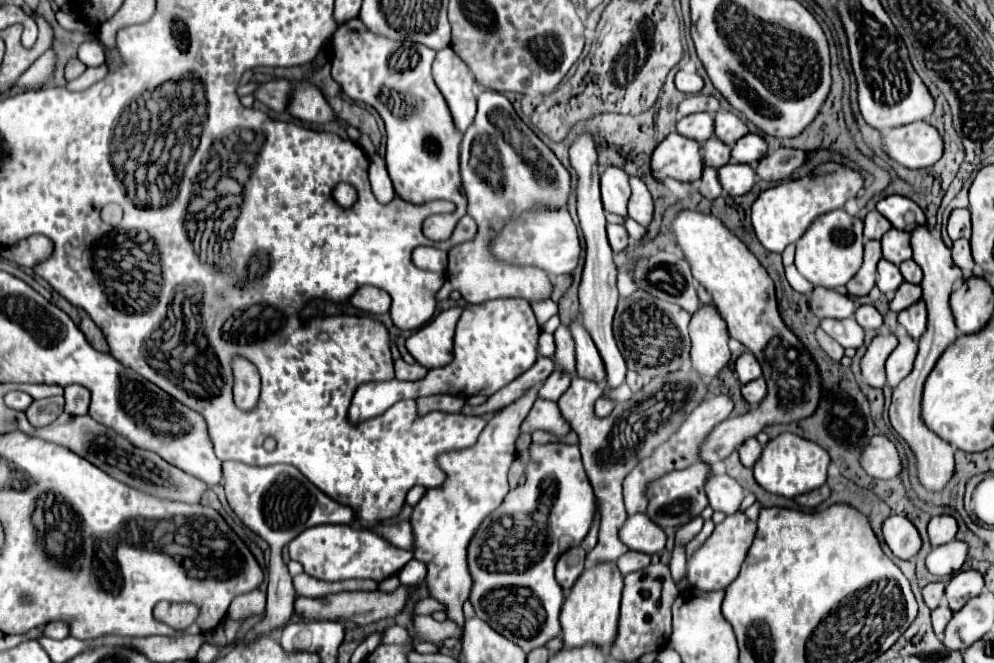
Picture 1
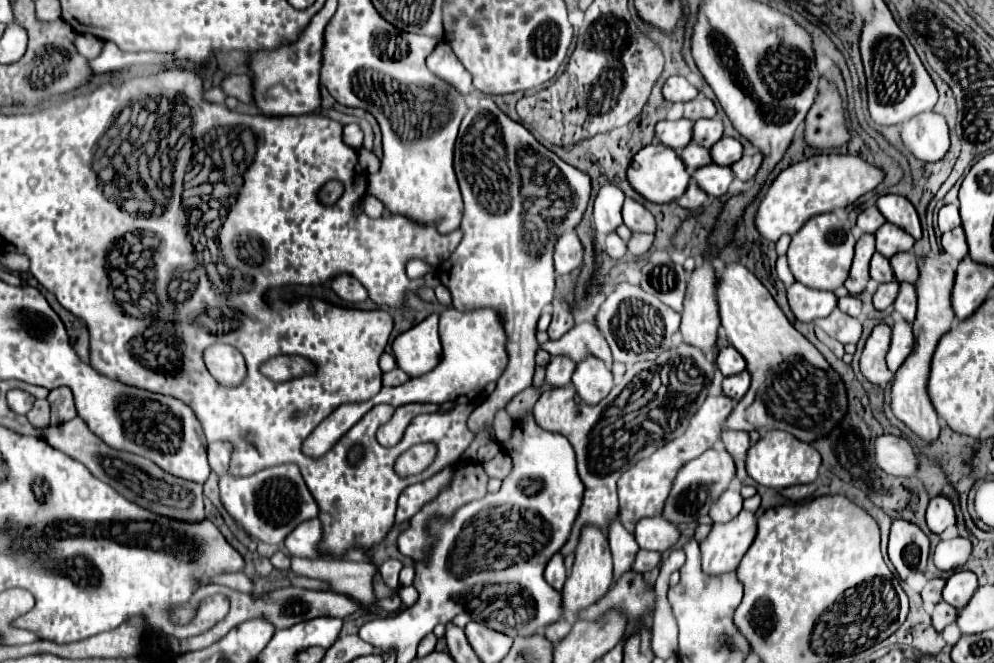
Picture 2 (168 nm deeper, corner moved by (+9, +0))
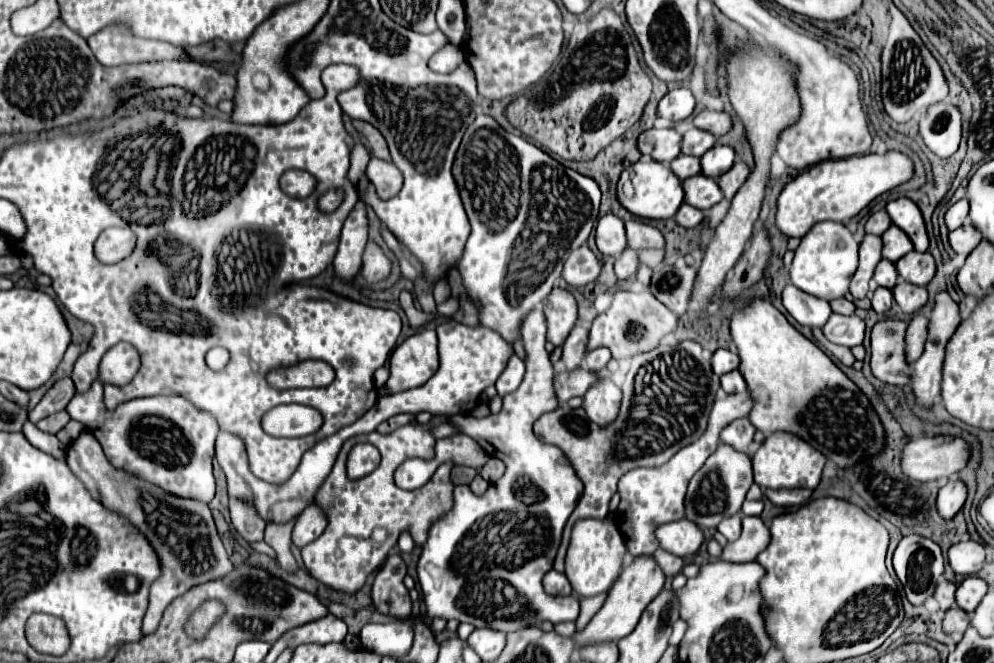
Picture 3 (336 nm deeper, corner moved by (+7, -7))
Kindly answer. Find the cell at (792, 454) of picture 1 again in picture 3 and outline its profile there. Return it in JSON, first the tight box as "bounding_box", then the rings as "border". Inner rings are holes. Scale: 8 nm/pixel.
{"bounding_box":[751,432,825,490],"border":[[[773,432],[765,438],[765,442],[759,446],[755,456],[751,458],[753,462],[753,476],[755,484],[759,484],[765,490],[779,490],[779,488],[817,488],[821,480],[821,472],[825,466],[825,456],[811,448],[807,442],[797,438],[795,434],[789,432]]]}

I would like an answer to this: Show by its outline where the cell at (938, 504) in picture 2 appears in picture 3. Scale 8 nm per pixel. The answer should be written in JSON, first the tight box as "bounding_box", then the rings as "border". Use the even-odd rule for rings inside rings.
{"bounding_box":[937,480,967,520],"border":[[[959,480],[949,482],[949,484],[945,484],[945,486],[939,490],[937,512],[941,514],[941,518],[945,518],[945,520],[953,520],[955,514],[961,510],[965,498],[967,498],[965,484],[959,482]]]}

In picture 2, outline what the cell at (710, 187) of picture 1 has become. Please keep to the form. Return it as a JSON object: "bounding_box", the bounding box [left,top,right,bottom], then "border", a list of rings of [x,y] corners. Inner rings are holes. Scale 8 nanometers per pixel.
{"bounding_box":[679,179,707,211],"border":[[[691,179],[691,183],[689,183],[687,191],[685,191],[685,193],[683,193],[683,197],[679,199],[679,205],[681,205],[683,209],[693,211],[693,209],[701,207],[705,201],[707,201],[707,195],[705,195],[705,193],[697,187],[697,183]]]}

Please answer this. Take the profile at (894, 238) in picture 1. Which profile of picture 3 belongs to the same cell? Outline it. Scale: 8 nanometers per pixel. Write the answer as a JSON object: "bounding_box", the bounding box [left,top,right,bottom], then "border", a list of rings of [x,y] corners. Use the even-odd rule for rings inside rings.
{"bounding_box":[881,226,913,262],"border":[[[889,226],[889,230],[885,230],[881,238],[883,238],[883,258],[889,262],[897,262],[901,256],[913,250],[913,242],[897,226]]]}

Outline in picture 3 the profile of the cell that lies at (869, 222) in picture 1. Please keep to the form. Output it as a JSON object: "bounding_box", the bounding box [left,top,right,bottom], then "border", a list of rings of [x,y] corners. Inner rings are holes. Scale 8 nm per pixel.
{"bounding_box":[865,210,891,236],"border":[[[879,210],[879,212],[875,212],[875,214],[867,220],[867,224],[865,224],[865,232],[867,232],[867,234],[881,236],[889,226],[891,226],[891,218],[889,218],[889,214],[887,214],[885,210]]]}

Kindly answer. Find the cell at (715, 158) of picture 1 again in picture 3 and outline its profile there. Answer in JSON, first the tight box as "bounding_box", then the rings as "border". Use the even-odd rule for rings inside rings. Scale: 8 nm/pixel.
{"bounding_box":[671,154,701,178],"border":[[[679,154],[673,162],[671,162],[671,170],[681,178],[691,178],[691,176],[697,176],[701,172],[701,160],[699,158],[693,158],[693,156],[685,156],[685,154]]]}

